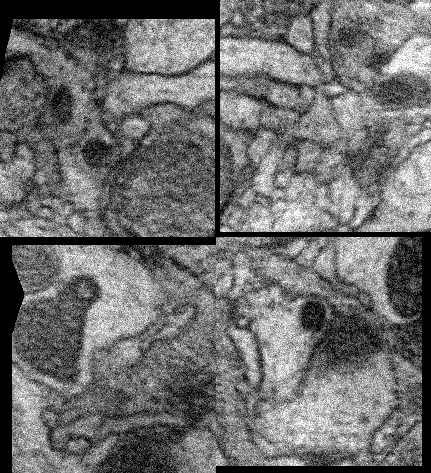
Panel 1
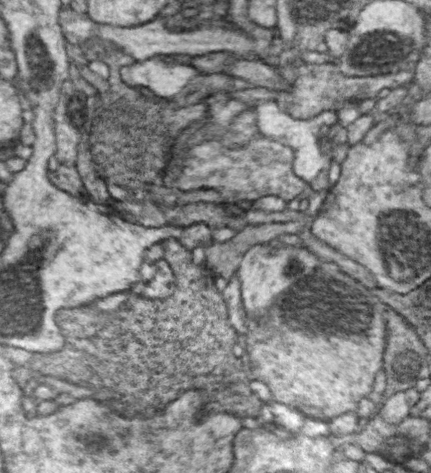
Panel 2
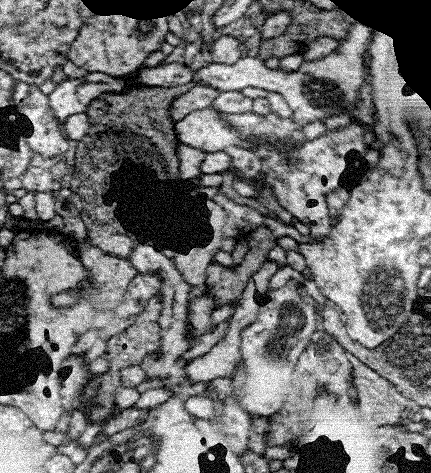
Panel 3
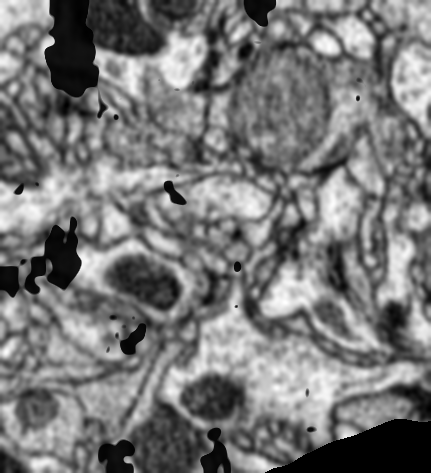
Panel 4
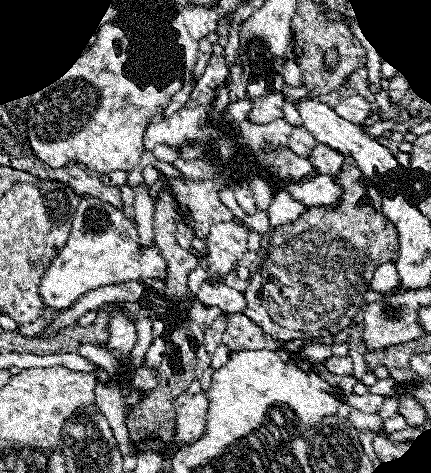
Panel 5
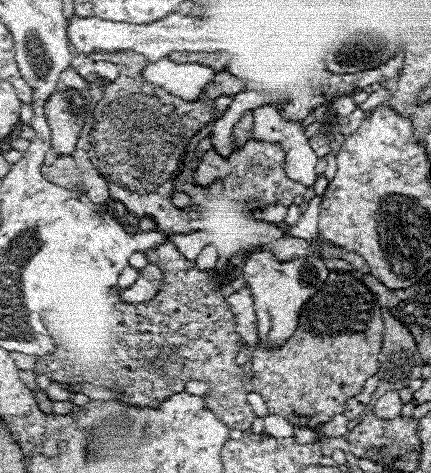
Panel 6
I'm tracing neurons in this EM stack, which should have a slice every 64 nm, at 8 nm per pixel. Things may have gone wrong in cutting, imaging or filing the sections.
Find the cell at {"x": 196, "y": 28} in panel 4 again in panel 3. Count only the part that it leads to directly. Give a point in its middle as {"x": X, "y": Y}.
{"x": 6, "y": 237}

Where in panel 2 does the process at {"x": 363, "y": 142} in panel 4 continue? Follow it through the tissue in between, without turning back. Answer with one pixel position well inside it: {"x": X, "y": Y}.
{"x": 260, "y": 73}

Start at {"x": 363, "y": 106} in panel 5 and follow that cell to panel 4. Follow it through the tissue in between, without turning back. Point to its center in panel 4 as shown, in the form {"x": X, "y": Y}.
{"x": 416, "y": 218}

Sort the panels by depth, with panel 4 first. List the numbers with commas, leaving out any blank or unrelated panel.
4, 3, 5, 1, 6, 2

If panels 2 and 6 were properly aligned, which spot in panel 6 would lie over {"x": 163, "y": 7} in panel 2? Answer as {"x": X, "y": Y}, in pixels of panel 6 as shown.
{"x": 177, "y": 4}

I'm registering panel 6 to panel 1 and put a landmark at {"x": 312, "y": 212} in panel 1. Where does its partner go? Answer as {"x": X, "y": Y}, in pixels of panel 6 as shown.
{"x": 273, "y": 178}

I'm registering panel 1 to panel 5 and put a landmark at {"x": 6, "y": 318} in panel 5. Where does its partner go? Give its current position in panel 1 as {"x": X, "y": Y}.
{"x": 281, "y": 446}

